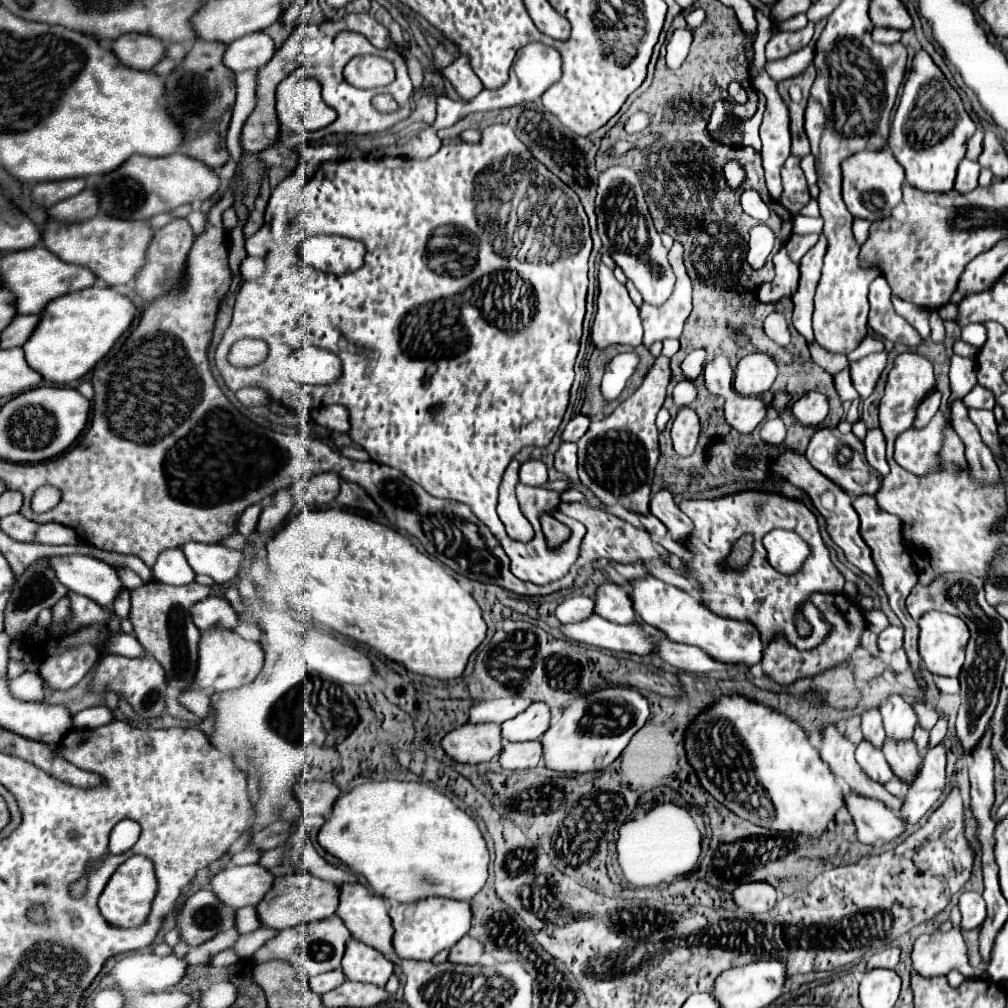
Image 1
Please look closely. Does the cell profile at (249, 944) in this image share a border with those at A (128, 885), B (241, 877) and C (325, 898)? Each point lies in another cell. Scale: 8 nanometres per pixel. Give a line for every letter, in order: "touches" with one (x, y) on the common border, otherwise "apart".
A: apart
B: apart
C: touches (270, 928)

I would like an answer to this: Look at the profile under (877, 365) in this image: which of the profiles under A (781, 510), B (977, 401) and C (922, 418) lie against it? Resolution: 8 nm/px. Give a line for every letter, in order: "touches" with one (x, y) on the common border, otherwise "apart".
A: apart
B: apart
C: apart

